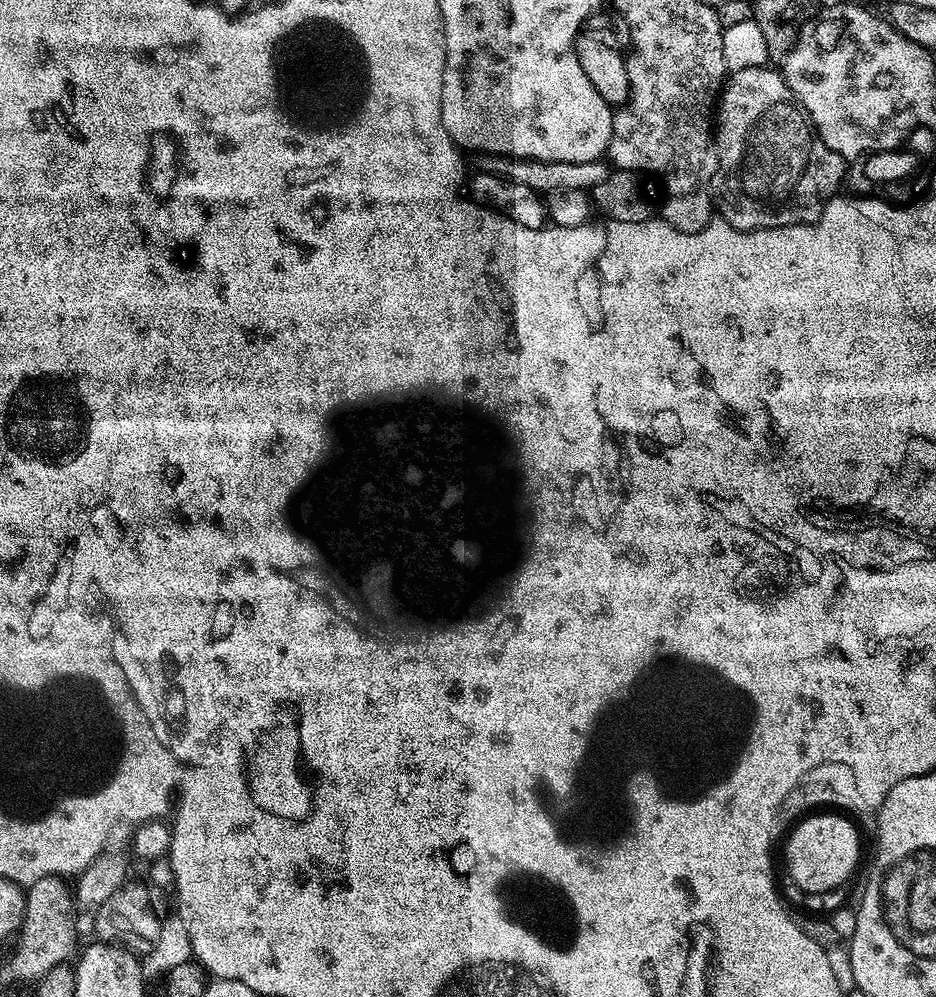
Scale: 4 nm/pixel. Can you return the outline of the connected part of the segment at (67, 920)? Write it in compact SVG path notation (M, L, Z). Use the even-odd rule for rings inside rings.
M47 876L27 887L26 910L17 935L16 952L10 958L10 970L18 978L39 980L56 965L67 963L77 951L78 928L76 926L75 897L63 877Z

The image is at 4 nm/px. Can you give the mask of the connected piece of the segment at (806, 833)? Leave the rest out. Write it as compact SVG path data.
M832 810L821 812L824 812L821 816L805 815L795 825L797 828L793 827L787 833L789 836L788 845L784 848L784 860L788 863L789 878L800 887L801 893L829 892L845 887L860 860L860 836L855 826L848 821L851 819L844 814L835 816Z

